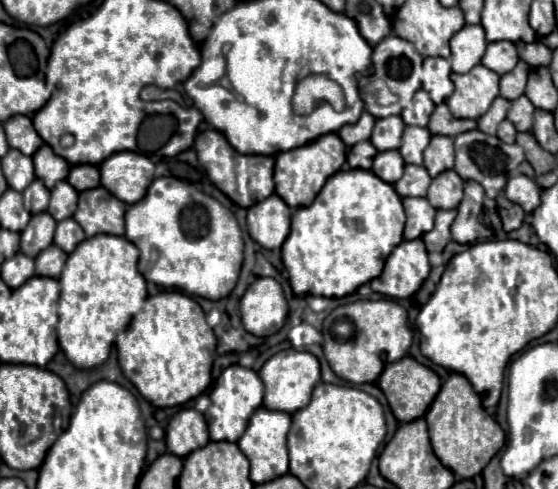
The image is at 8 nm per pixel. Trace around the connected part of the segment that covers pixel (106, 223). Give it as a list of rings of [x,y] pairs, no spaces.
[[[103,186],[81,192],[79,208],[73,218],[81,224],[87,236],[95,234],[125,234],[125,208],[127,204],[109,194]]]

